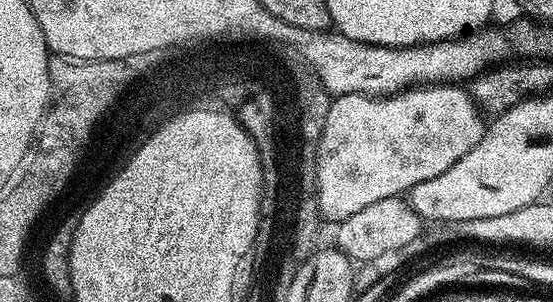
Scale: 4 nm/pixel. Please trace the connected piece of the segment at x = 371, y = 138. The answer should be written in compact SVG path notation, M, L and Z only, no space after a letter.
M424 84L390 96L340 94L332 97L318 152L317 175L323 187L317 205L319 213L328 223L338 224L353 216L353 212L377 204L377 200L406 195L421 180L441 176L441 172L453 168L457 160L479 143L485 129L482 117L479 103L459 84Z

